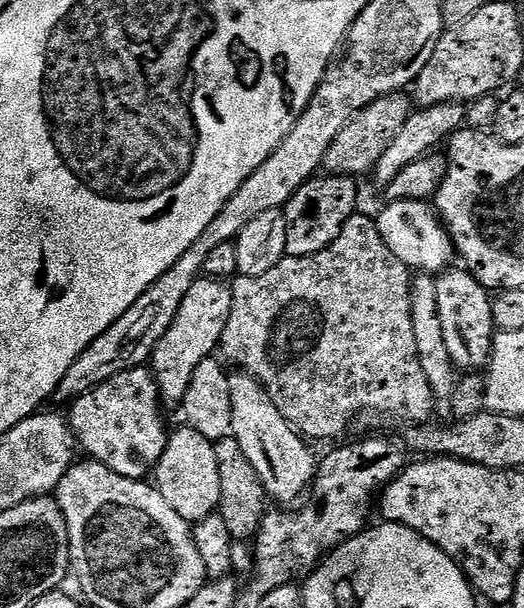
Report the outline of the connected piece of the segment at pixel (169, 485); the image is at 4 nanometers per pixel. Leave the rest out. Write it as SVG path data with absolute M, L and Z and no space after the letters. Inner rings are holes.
M183 425L180 431L172 430L167 437L165 453L161 453L161 461L153 472L153 486L161 497L172 507L188 525L201 522L205 517L216 514L221 501L221 473L217 473L217 453L215 443L201 437L197 429Z

